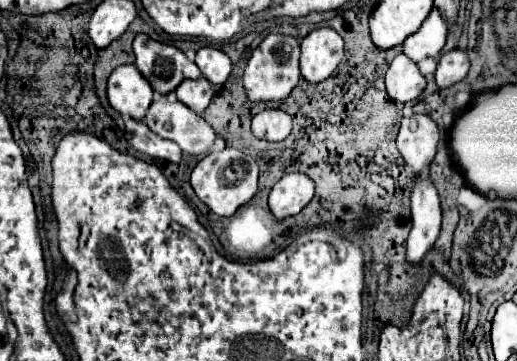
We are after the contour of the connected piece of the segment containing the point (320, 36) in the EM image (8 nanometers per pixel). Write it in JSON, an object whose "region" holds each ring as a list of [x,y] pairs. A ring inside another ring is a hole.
{"region":[[[317,28],[301,42],[301,78],[311,84],[327,80],[343,60],[343,38],[333,28]]]}

